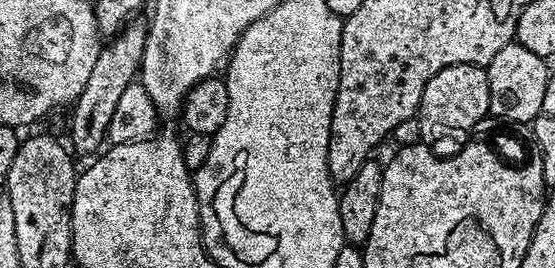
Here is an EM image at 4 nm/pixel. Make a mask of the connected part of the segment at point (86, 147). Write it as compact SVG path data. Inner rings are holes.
M142 16L135 17L126 23L119 34L113 35L107 41L110 42L107 46L105 43L99 49L96 64L92 68L92 73L88 75L88 84L84 84L80 96L72 103L71 110L74 111L70 114L71 143L69 142L69 145L75 155L90 154L89 156L94 156L103 149L102 142L104 144L107 141L109 125L112 122L112 116L115 115L116 104L119 103L124 90L134 84L139 77L146 47L147 29L147 19L142 19Z

